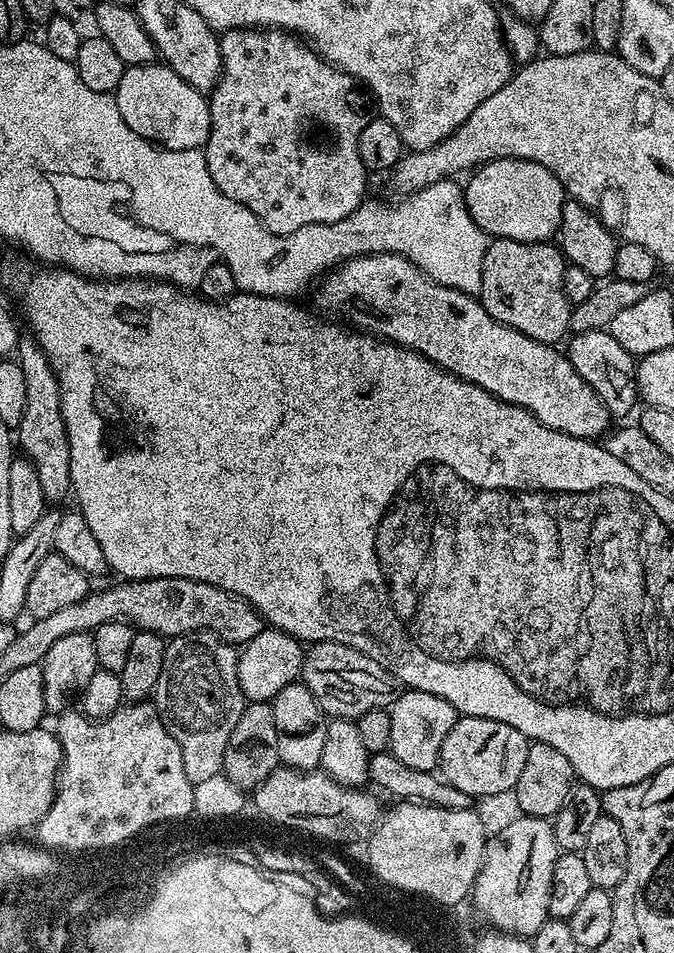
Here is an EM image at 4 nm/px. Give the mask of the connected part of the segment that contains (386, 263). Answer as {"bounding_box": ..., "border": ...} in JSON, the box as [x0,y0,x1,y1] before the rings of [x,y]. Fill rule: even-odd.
{"bounding_box":[318,252,609,441],"border":[[[393,252],[348,260],[327,273],[318,287],[321,302],[349,316],[357,329],[422,354],[443,372],[477,384],[499,400],[532,413],[539,424],[550,426],[550,430],[591,441],[609,431],[607,406],[559,347],[539,344],[526,338],[526,334],[499,324],[486,314],[477,297],[434,283]]]}

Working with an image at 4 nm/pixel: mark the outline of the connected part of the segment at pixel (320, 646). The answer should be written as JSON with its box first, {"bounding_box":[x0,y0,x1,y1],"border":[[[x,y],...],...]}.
{"bounding_box":[300,640,394,720],"border":[[[332,640],[313,643],[305,651],[300,680],[314,694],[325,717],[356,720],[375,708],[388,708],[394,699],[391,674],[366,654]]]}

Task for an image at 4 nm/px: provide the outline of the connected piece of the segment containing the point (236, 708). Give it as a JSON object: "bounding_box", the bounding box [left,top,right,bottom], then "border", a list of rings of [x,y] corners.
{"bounding_box":[154,632,246,786],"border":[[[189,632],[186,636],[173,636],[167,641],[164,649],[162,678],[158,678],[154,705],[166,730],[182,750],[182,764],[186,766],[186,778],[190,778],[193,786],[198,782],[206,782],[206,778],[221,775],[230,736],[234,734],[234,726],[238,726],[238,718],[242,718],[246,707],[237,670],[237,649],[211,634]]]}

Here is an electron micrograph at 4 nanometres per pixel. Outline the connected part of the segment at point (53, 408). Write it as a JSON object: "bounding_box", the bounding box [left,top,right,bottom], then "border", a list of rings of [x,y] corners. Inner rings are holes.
{"bounding_box":[18,335,72,501],"border":[[[31,335],[19,337],[18,362],[26,378],[26,411],[18,429],[18,448],[34,465],[45,501],[69,499],[72,492],[70,478],[70,442],[66,422],[62,418],[60,383],[39,344]]]}

